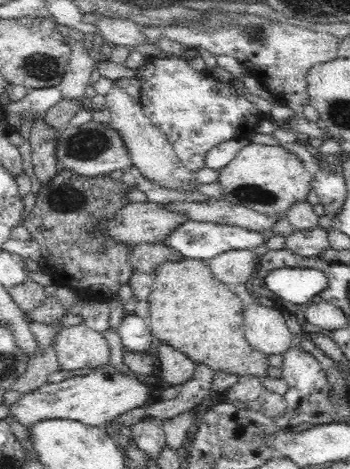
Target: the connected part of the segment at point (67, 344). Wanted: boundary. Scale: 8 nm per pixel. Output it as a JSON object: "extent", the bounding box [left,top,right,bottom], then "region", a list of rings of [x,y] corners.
{"extent":[53,323,109,369],"region":[[[83,323],[62,327],[55,336],[53,349],[61,369],[96,368],[109,362],[107,340]]]}

